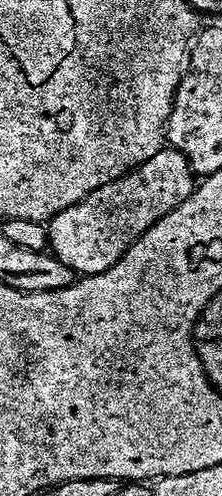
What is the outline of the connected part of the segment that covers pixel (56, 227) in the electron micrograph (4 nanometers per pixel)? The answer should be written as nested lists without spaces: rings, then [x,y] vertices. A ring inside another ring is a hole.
[[[164,146],[149,162],[134,168],[120,180],[93,190],[80,204],[52,216],[47,224],[50,251],[79,276],[101,274],[118,262],[149,226],[165,218],[169,210],[181,206],[196,187],[197,176],[191,171],[191,163],[176,148]]]

